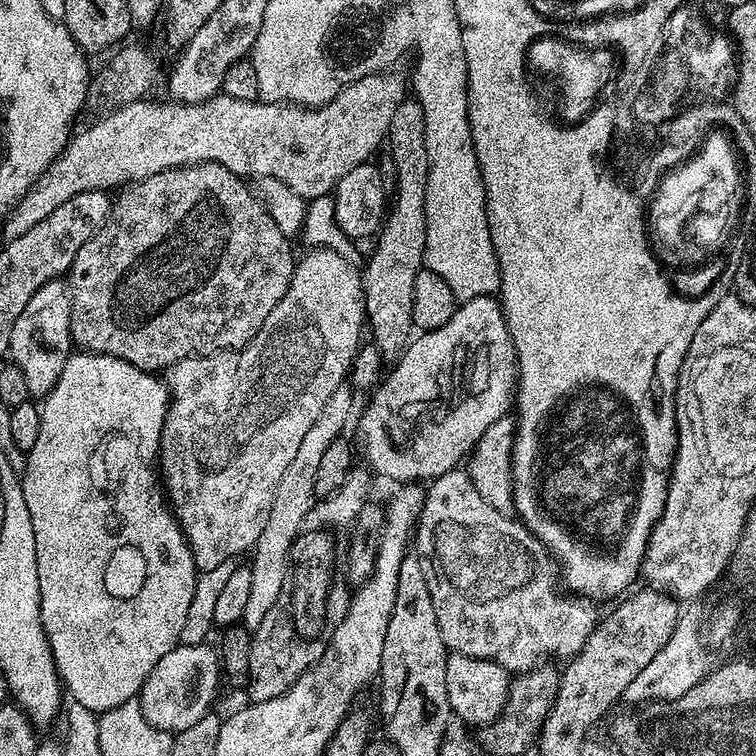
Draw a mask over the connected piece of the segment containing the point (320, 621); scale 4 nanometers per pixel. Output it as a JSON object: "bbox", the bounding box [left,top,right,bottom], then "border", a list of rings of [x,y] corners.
{"bbox":[247,530,350,704],"border":[[[311,530],[302,532],[292,547],[292,559],[278,602],[270,606],[270,614],[262,618],[262,626],[251,633],[247,699],[261,704],[290,690],[296,679],[326,654],[326,646],[348,613],[349,603],[350,585],[341,569],[340,572],[336,569],[336,544],[331,534]]]}

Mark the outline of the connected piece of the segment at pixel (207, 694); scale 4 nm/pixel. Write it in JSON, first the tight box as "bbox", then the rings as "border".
{"bbox":[140,643,222,734],"border":[[[179,643],[164,655],[162,662],[150,670],[140,688],[141,714],[154,727],[175,734],[194,726],[198,718],[209,715],[216,691],[222,686],[221,653],[211,643]]]}

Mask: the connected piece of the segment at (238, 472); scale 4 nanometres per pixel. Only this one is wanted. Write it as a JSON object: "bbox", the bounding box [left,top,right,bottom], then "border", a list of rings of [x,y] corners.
{"bbox":[158,247,366,572],"border":[[[313,247],[304,257],[296,260],[296,269],[292,272],[292,281],[282,302],[278,302],[278,306],[274,306],[274,310],[270,310],[270,318],[266,318],[266,322],[262,322],[262,330],[258,330],[258,334],[250,343],[245,344],[239,350],[213,352],[210,356],[191,356],[166,369],[166,383],[170,399],[168,413],[160,435],[158,471],[168,502],[172,505],[172,511],[176,514],[176,521],[179,522],[184,537],[188,539],[188,545],[200,572],[214,570],[214,566],[222,566],[222,562],[236,560],[244,551],[247,553],[249,550],[255,549],[258,534],[262,534],[262,529],[266,526],[266,518],[270,518],[270,506],[274,503],[274,490],[278,490],[278,482],[282,479],[286,466],[290,466],[294,454],[298,454],[298,446],[302,443],[302,438],[306,438],[310,426],[314,426],[318,414],[322,414],[322,406],[326,406],[326,402],[330,402],[330,394],[334,394],[334,390],[338,390],[349,379],[356,354],[362,347],[360,335],[363,332],[365,335],[366,313],[361,269],[355,263],[342,258],[341,254],[336,254],[333,249]]]}

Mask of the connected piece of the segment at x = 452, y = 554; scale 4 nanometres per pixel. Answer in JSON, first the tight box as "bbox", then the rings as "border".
{"bbox":[414,466,598,674],"border":[[[457,466],[451,468],[446,474],[437,476],[435,480],[427,485],[424,494],[424,504],[420,508],[420,519],[416,521],[414,529],[414,555],[420,559],[422,574],[426,574],[426,586],[430,586],[430,602],[434,602],[434,614],[438,614],[438,630],[442,630],[444,644],[452,652],[461,652],[467,656],[474,656],[494,662],[502,666],[510,674],[519,674],[529,672],[537,664],[547,661],[548,656],[564,656],[571,658],[582,650],[586,638],[594,631],[598,623],[596,608],[591,599],[588,598],[570,598],[560,596],[556,589],[556,580],[558,584],[558,561],[555,556],[551,555],[544,543],[540,541],[535,534],[524,527],[519,519],[513,518],[508,512],[499,512],[478,490],[474,490],[474,482],[468,477],[467,471],[463,467]]]}

